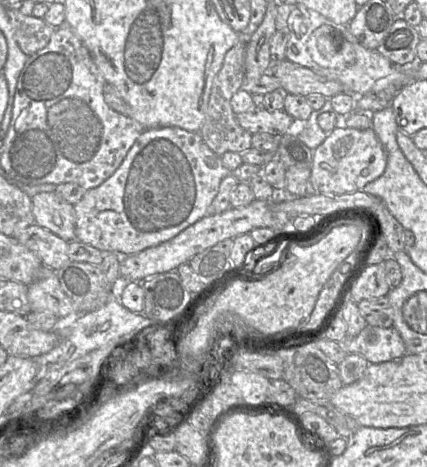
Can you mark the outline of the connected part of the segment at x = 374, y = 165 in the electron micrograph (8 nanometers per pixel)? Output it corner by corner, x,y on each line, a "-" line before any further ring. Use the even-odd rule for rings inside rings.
340,124
313,151
311,183
317,193
324,195
363,191
367,184
384,173
386,165
386,152
373,128
359,130

